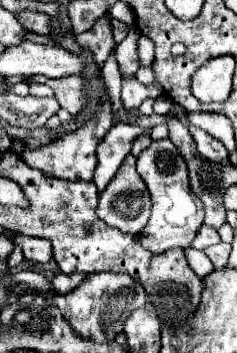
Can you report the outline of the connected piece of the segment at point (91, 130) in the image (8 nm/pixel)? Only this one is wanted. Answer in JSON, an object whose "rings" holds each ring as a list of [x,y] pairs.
{"rings":[[[105,89],[105,95],[101,97],[101,101],[97,103],[95,113],[75,131],[65,131],[59,137],[51,139],[47,145],[41,145],[37,149],[25,149],[23,151],[23,159],[27,165],[37,167],[41,171],[45,171],[47,175],[59,177],[59,179],[69,179],[69,181],[91,181],[93,179],[93,171],[97,165],[97,157],[95,157],[95,149],[97,145],[103,141],[105,133],[109,131],[113,121],[113,111],[111,111],[111,97]]]}

